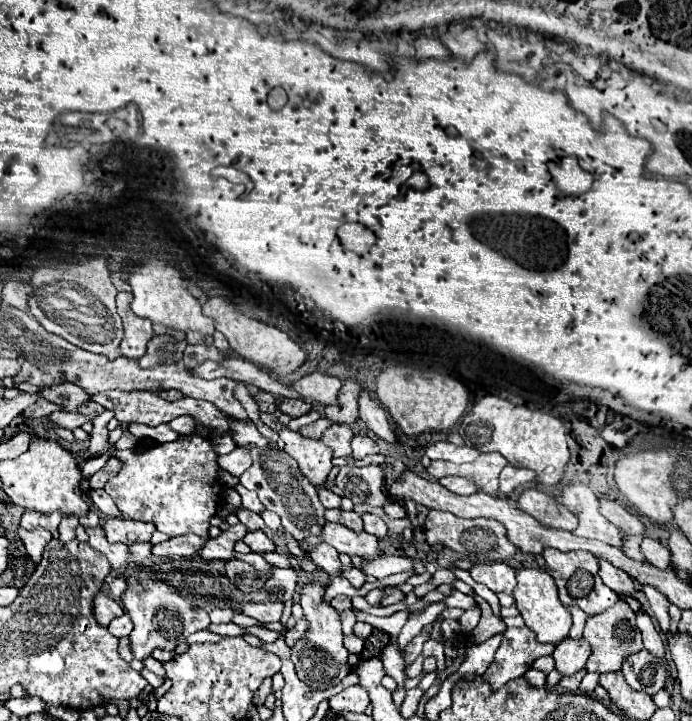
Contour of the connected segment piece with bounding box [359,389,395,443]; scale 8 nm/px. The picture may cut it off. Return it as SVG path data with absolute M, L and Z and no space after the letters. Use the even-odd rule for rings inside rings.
M361 389L361 395L359 395L359 419L365 421L365 425L379 439L385 439L389 443L395 443L395 433L393 433L393 429L389 425L389 419L387 419L385 409L369 397L367 389Z

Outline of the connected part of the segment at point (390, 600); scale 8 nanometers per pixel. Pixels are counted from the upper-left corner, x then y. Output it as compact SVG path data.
M385 587L385 595L383 599L379 601L381 607L387 607L387 605L393 605L393 603L399 603L405 599L405 593L399 589L399 587Z

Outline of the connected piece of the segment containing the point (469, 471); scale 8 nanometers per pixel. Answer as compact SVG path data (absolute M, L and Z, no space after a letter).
M483 453L473 463L465 465L453 465L449 461L437 461L437 465L445 465L445 475L457 475L457 477L469 477L473 479L485 493L497 495L499 493L499 473L507 465L505 457L501 453Z

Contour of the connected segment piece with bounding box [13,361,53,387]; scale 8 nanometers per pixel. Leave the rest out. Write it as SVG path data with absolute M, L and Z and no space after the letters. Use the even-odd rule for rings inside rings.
M23 361L21 365L21 371L13 377L15 383L31 383L31 385L37 385L37 387L51 387L53 385L53 377L49 373L43 373L39 371L35 365L31 365L29 361Z

